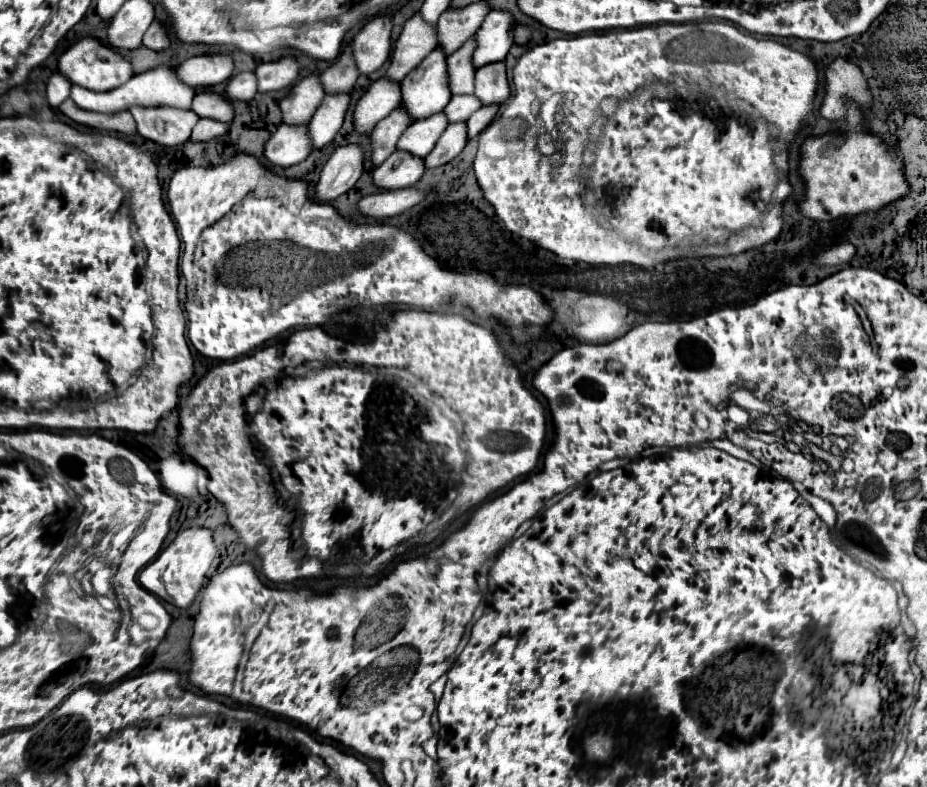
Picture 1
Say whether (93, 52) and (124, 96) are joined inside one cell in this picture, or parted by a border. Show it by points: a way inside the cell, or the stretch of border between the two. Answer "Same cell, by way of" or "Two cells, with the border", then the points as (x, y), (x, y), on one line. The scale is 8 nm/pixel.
Two cells, with the border (73, 85), (87, 88), (92, 92), (111, 92), (123, 86), (127, 81), (130, 81), (135, 74)

